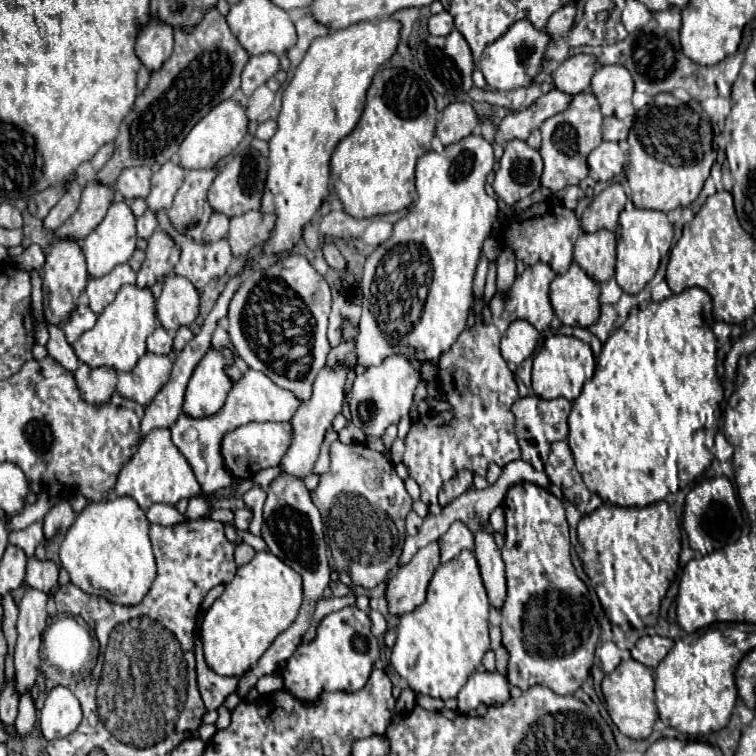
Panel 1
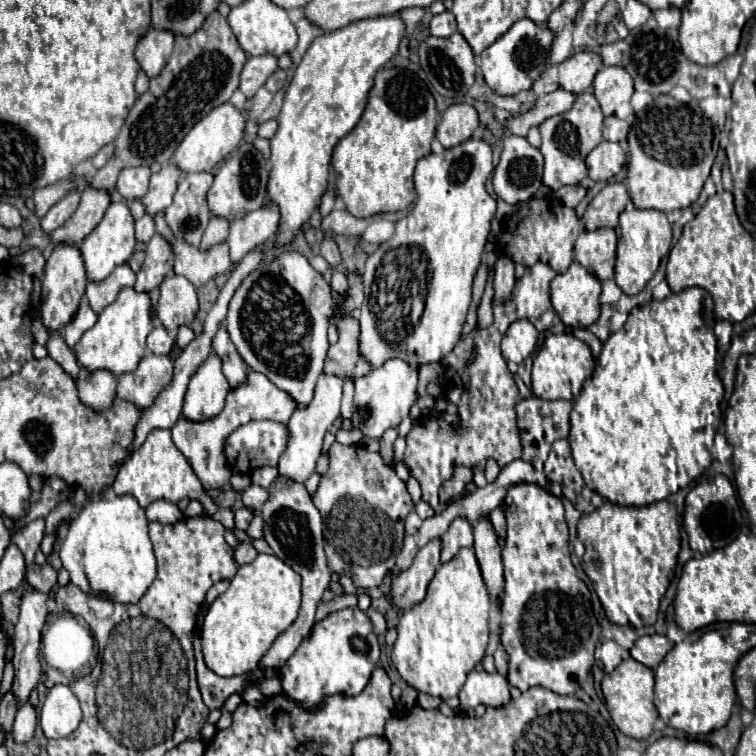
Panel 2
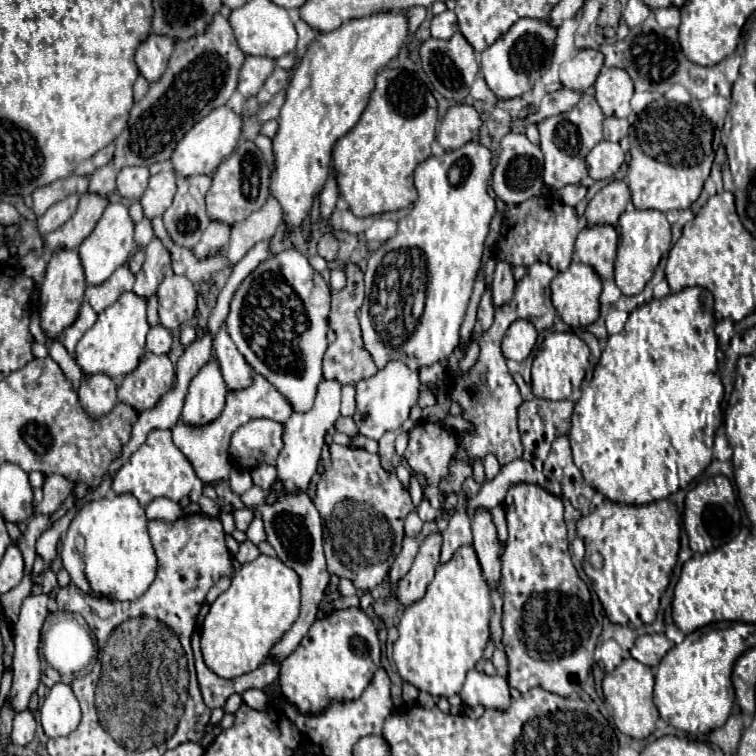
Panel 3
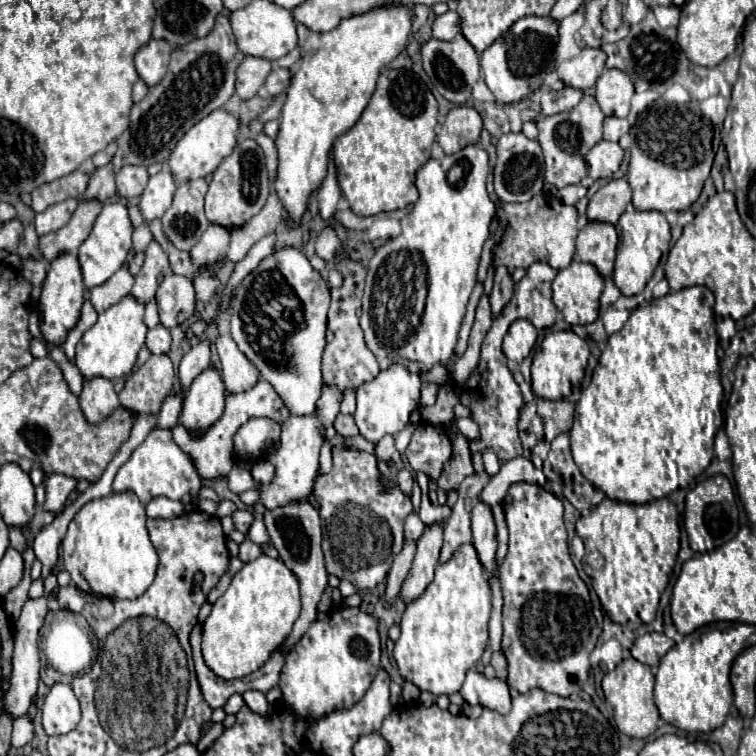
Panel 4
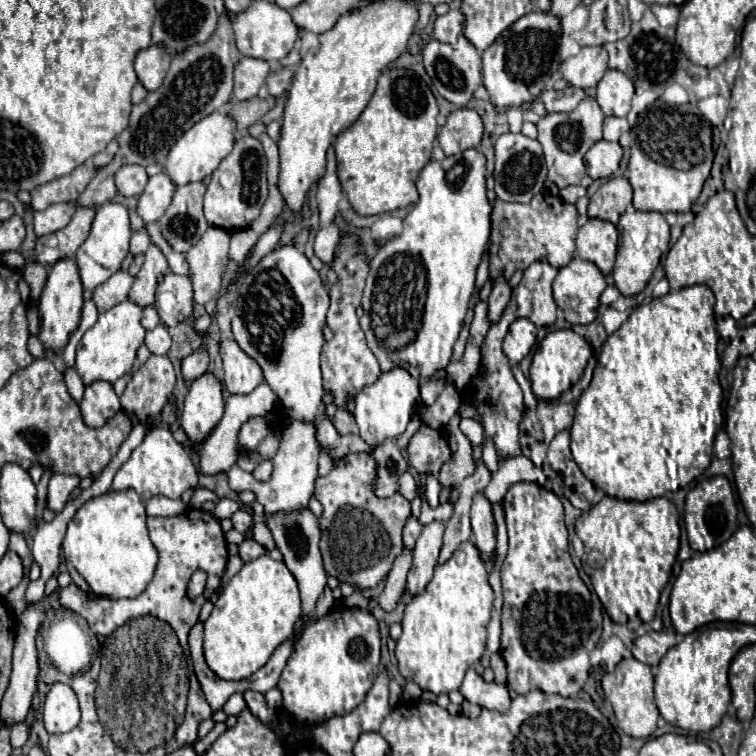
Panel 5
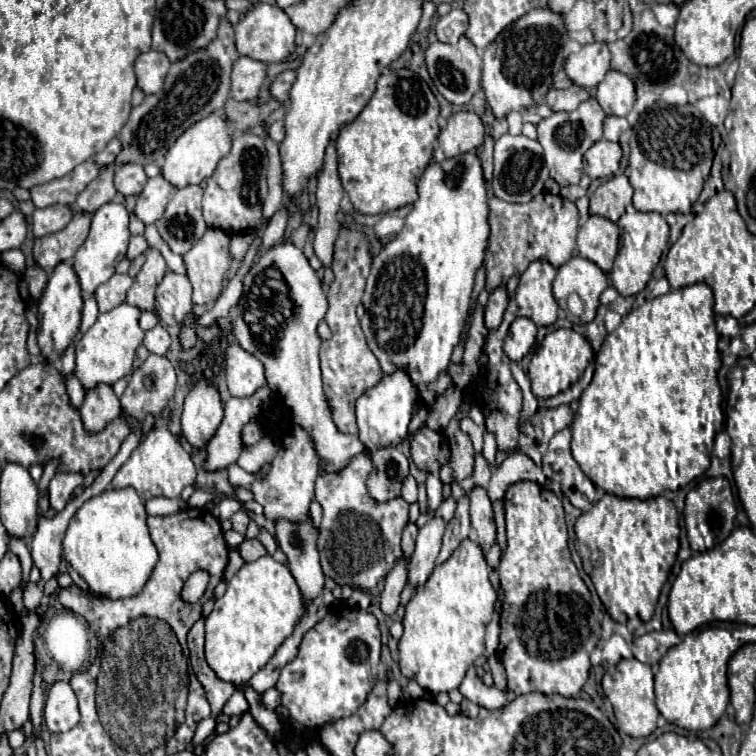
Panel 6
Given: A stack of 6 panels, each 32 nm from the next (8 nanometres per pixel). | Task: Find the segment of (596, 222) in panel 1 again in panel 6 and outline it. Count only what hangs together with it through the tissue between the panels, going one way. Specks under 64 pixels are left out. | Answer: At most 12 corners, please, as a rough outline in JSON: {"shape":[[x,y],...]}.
{"shape":[[618,174],[590,196],[590,214],[618,222],[630,200]]}

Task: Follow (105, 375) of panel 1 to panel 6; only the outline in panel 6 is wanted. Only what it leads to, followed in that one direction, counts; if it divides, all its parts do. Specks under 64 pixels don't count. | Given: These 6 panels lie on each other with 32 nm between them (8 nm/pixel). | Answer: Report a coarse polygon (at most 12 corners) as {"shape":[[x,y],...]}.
{"shape":[[108,384],[86,392],[84,430],[96,434],[122,414]]}

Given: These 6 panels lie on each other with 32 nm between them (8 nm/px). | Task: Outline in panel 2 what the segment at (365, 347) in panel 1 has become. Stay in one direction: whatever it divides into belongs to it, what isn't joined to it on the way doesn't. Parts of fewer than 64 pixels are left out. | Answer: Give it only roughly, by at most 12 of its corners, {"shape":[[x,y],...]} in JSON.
{"shape":[[482,138],[430,154],[362,274],[360,352],[460,340],[496,200]]}

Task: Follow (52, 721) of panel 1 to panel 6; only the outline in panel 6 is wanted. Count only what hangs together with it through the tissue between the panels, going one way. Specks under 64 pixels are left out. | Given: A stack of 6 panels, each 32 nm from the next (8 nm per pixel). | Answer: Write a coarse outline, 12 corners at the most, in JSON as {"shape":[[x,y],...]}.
{"shape":[[56,682],[46,696],[44,724],[68,732],[80,720],[68,682]]}

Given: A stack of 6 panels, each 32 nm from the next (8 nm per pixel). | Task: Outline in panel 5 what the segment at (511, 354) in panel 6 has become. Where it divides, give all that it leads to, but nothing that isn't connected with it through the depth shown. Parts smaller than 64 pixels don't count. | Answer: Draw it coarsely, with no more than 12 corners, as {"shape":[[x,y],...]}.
{"shape":[[528,318],[510,324],[504,354],[520,362],[536,343],[538,329]]}

